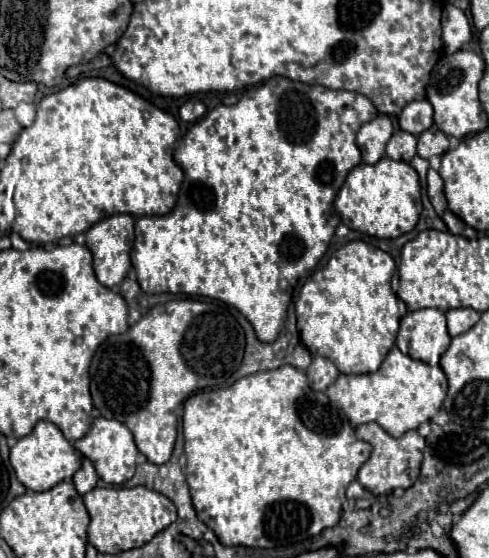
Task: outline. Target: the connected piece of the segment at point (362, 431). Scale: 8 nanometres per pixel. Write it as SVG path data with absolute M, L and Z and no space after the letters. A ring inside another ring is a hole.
M369 422L369 424L357 426L355 434L359 440L365 440L373 446L369 460L361 466L359 476L357 476L357 480L361 482L361 486L365 490L369 490L375 496L381 496L395 488L409 488L415 482L417 474L413 474L413 472L419 470L421 460L423 460L423 448L425 448L425 440L415 430L403 434L401 438L391 438L377 422ZM407 468L411 468L411 474L405 474Z

